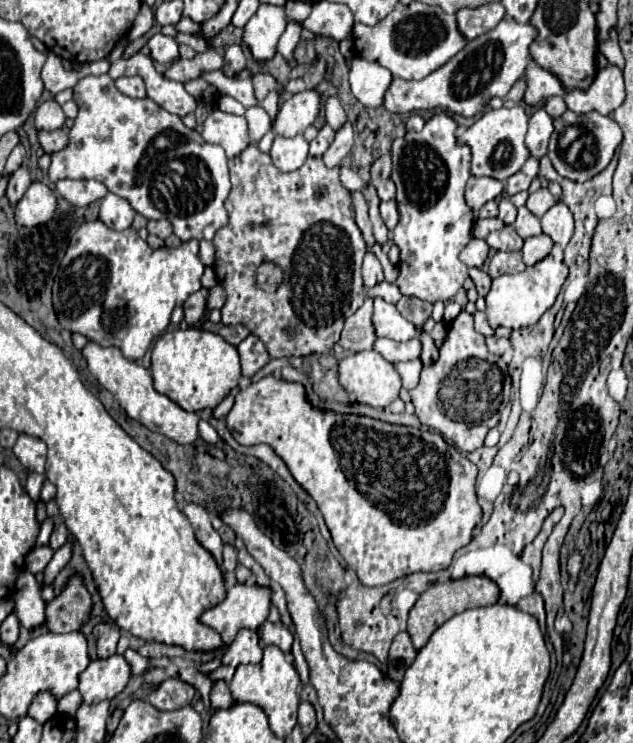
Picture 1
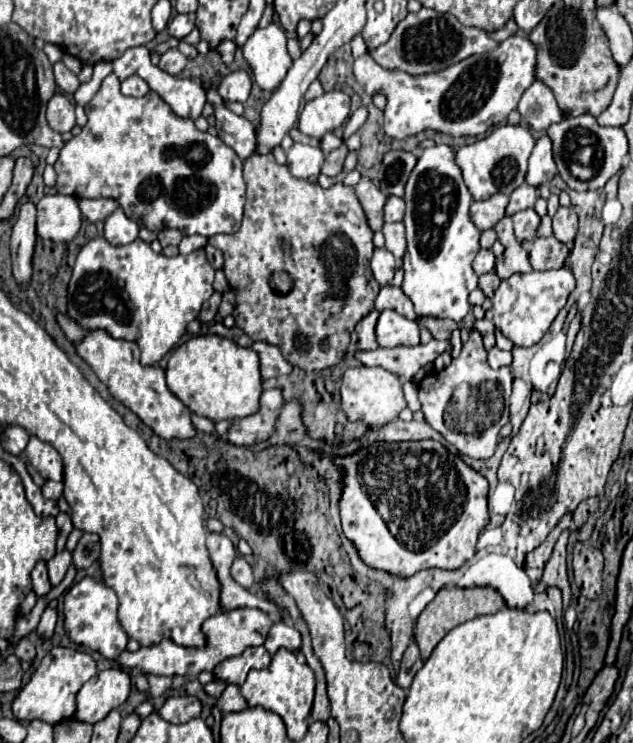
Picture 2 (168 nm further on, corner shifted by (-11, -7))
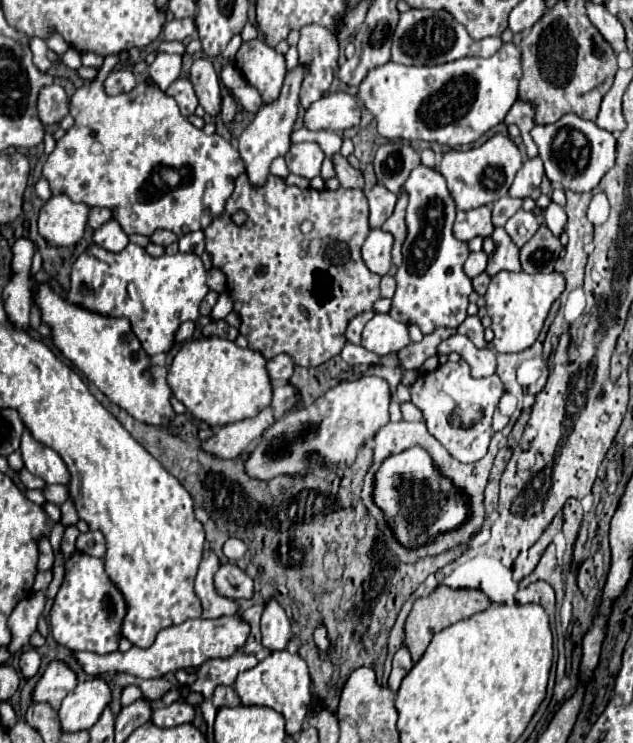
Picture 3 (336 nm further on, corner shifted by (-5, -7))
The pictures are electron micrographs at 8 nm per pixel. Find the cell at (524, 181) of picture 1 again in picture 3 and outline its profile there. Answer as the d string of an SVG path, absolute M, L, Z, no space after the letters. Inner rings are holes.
M510 195L498 199L498 203L492 203L492 223L494 227L504 227L506 221L522 207L522 199L514 199Z

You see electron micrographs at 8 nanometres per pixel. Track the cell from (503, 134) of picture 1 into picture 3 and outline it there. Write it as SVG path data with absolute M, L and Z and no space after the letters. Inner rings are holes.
M494 135L484 145L468 151L448 151L442 157L438 171L448 181L448 191L456 203L456 209L470 211L482 205L490 205L504 197L514 181L516 171L522 167L522 157L512 139L504 135Z

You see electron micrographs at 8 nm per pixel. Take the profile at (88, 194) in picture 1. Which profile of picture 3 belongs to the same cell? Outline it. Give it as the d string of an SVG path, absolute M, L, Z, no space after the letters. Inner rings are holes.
M92 207L90 209L90 217L88 217L88 225L92 229L98 229L102 227L104 223L108 223L112 219L112 211L110 209L98 209L98 207Z

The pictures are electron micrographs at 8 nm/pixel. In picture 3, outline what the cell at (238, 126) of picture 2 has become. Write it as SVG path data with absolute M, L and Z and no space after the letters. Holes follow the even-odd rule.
M196 59L192 63L190 69L190 81L194 85L194 91L198 95L200 105L204 107L206 113L216 115L220 111L220 81L218 81L218 73L214 71L214 65L210 63L210 59Z

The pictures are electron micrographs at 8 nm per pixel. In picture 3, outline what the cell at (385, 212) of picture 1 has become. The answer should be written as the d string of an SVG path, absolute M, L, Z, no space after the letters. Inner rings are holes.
M376 183L367 193L369 204L369 225L372 229L382 227L382 223L392 215L396 205L396 195L390 193L382 183Z

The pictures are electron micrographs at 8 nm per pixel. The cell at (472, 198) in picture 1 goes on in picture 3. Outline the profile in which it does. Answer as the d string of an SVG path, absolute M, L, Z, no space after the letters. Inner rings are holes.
M476 207L474 211L458 211L452 231L454 237L462 241L492 235L494 225L490 221L490 207Z

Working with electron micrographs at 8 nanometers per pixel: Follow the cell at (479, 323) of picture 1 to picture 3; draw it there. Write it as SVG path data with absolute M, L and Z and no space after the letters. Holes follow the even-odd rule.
M466 317L464 323L458 327L458 333L466 335L478 349L486 347L486 341L484 341L484 327L480 323L480 317Z

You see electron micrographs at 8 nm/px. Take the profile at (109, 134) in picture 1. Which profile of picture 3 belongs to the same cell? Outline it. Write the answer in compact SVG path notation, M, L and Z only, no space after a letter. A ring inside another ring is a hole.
M98 73L98 77L96 77L94 81L84 83L82 87L78 87L76 93L74 93L72 99L70 99L70 115L74 117L74 125L72 125L72 129L68 129L66 135L56 143L54 151L48 155L48 159L46 159L46 163L44 163L44 169L42 169L44 179L48 179L52 193L54 193L54 195L64 193L64 195L68 195L72 201L76 201L76 203L82 201L82 203L86 203L86 205L90 205L90 207L106 207L106 209L110 209L110 211L114 213L114 219L122 225L122 229L124 229L126 235L140 233L140 235L150 237L156 229L168 229L168 231L176 233L178 237L182 237L182 235L186 235L186 233L192 233L192 231L198 231L198 229L206 229L214 217L222 215L224 205L226 205L226 199L228 199L228 197L232 195L232 191L234 191L234 181L236 181L236 177L244 173L244 163L242 163L242 159L240 159L240 155L238 155L238 149L232 147L232 143L226 141L226 139L222 139L220 135L216 135L216 133L214 133L214 135L206 135L202 129L194 127L186 117L180 115L180 109L178 109L176 101L174 101L170 95L166 95L162 89L158 89L156 85L148 85L148 83L144 83L144 81L138 81L138 85L136 85L130 93L122 93L122 95L110 97L110 95L104 93L102 79L104 79L104 77Z

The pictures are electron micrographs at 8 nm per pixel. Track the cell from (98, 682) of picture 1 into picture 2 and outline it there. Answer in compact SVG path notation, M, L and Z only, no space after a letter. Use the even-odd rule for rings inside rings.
M106 669L82 685L76 697L76 719L96 723L112 709L120 707L130 695L130 675L124 669Z

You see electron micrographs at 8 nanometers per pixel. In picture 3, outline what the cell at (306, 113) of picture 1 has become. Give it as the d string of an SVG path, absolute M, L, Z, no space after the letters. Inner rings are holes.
M328 93L304 115L304 125L312 131L344 131L360 123L360 105L350 93Z

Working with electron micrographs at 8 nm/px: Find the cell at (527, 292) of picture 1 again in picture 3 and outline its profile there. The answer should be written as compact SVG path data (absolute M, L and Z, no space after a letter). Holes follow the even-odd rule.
M500 271L498 275L494 275L486 291L486 309L488 315L492 317L492 331L494 331L492 341L494 349L498 353L518 353L528 349L536 341L552 303L558 299L562 291L564 291L564 277L556 271L534 275L528 275L524 271L520 273Z

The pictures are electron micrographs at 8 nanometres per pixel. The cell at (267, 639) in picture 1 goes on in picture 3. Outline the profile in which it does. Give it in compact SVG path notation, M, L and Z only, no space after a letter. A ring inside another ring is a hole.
M270 599L262 613L262 645L268 651L284 649L290 641L290 619L286 617L286 611L276 599Z

